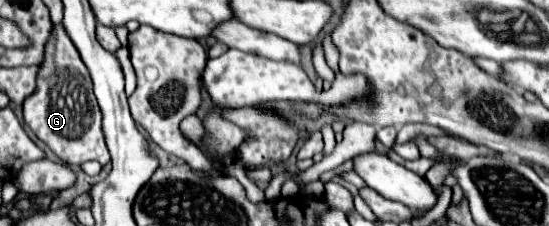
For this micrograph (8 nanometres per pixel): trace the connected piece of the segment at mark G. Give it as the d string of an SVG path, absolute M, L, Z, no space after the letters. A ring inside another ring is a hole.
M57 25L45 47L45 61L39 69L37 89L23 101L23 119L33 133L67 165L81 165L91 159L107 165L111 157L103 139L99 117L101 111L93 95L89 71L67 37L63 25Z

